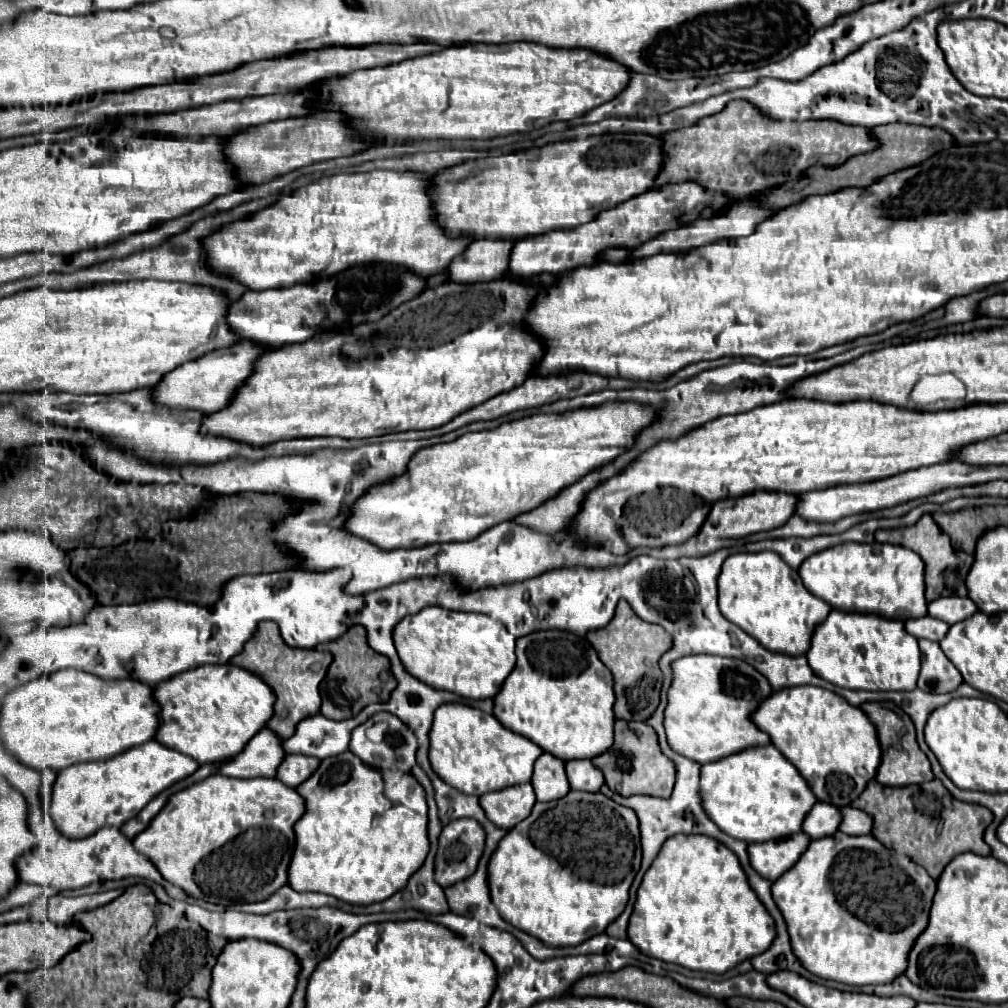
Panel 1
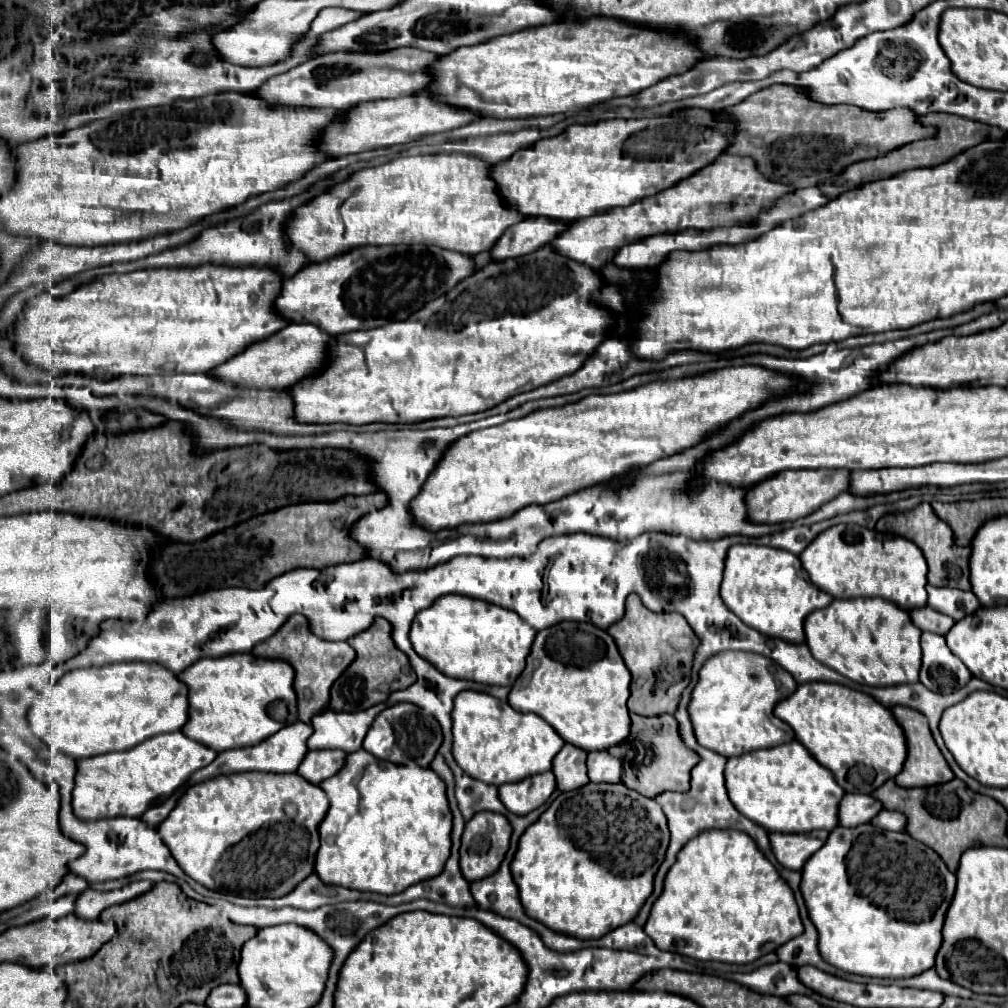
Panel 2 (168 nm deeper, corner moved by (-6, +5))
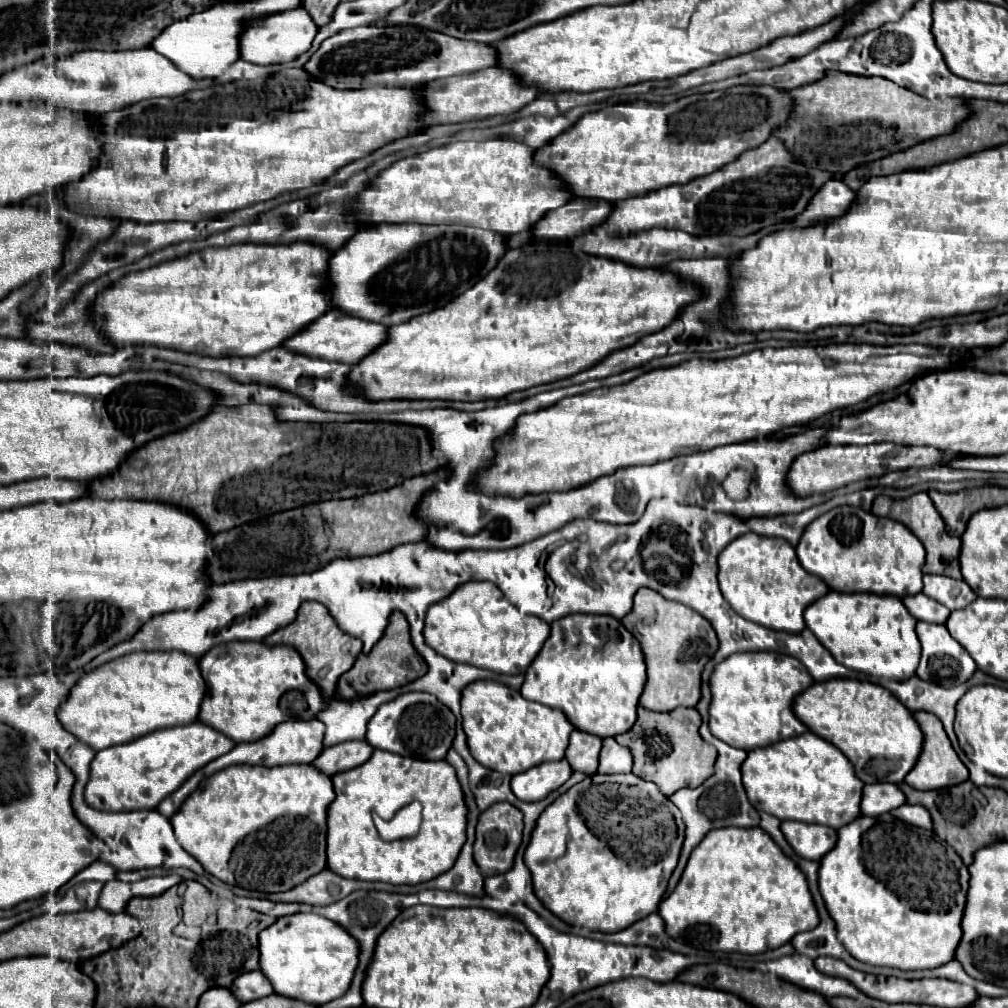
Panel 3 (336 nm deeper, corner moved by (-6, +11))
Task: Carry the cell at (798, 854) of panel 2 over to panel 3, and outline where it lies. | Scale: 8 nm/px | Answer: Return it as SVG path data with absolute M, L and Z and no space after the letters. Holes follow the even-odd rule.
M783 821L781 831L797 855L813 861L819 861L837 843L837 831L825 825Z

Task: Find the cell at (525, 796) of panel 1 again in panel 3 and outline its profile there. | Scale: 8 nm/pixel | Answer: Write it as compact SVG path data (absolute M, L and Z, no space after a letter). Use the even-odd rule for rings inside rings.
M567 759L541 763L529 771L513 775L511 789L521 801L541 801L545 795L559 789L571 773L573 769Z

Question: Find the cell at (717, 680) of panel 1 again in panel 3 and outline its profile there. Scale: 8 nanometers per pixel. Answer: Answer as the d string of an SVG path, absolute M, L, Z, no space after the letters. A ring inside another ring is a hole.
M747 651L747 653L731 655L723 663L719 663L711 675L713 701L709 707L709 715L711 715L709 727L711 727L713 735L717 735L721 741L725 741L733 747L741 747L745 751L777 743L779 739L789 739L789 737L801 735L809 729L793 713L793 701L799 693L803 693L813 683L815 681L809 675L809 671L805 669L805 665L801 661L797 661L795 657L789 657L789 655L783 655L777 651Z

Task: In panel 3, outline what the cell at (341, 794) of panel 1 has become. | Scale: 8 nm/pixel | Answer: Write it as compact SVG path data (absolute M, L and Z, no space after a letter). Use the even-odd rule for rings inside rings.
M377 749L375 755L359 765L357 769L349 769L331 777L335 785L335 803L329 807L329 835L327 835L327 865L331 871L345 875L347 879L361 881L383 881L391 885L417 885L429 881L443 871L453 867L465 839L467 839L467 803L463 789L457 781L455 769L447 761L417 761L413 757L401 757L389 751ZM413 799L423 803L423 823L421 831L413 839L401 839L397 843L383 841L373 825L373 811L397 811L411 803Z

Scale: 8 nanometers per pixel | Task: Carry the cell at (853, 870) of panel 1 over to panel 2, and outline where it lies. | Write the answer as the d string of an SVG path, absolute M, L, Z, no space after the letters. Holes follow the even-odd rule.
M865 823L865 825L853 827L853 829L835 827L829 833L825 845L813 857L809 857L807 863L803 865L799 889L805 899L809 919L815 925L817 935L819 935L819 953L829 965L833 965L839 971L853 973L853 975L899 979L899 977L913 977L913 975L923 973L933 967L933 957L937 953L937 945L941 945L941 927L943 927L945 911L947 911L947 907L953 899L953 891L955 891L955 875L945 867L941 857L937 857L937 853L933 853L933 849L929 849L927 845L921 845L919 841L913 841L907 833L891 833L891 831L883 831L883 829L877 829L875 825Z

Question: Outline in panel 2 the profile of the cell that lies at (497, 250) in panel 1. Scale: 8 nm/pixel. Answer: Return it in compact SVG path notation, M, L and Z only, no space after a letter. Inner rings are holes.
M533 217L511 225L491 247L493 261L505 261L523 257L543 245L547 245L567 223L545 221L545 217Z

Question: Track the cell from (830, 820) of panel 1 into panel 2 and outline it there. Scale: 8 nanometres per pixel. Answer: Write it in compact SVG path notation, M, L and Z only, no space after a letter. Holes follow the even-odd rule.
M845 793L839 803L837 821L841 827L857 827L861 823L867 823L879 811L881 811L881 803L875 801L871 795Z

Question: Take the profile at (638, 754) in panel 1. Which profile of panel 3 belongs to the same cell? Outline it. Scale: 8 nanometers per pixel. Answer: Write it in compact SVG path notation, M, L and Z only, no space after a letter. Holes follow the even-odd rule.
M639 707L639 717L637 723L627 731L615 737L615 741L623 747L627 747L633 753L633 773L637 777L649 779L653 783L657 783L661 787L661 791L665 795L673 795L675 791L683 789L683 787L699 787L705 779L709 779L715 771L715 759L717 759L717 749L703 741L699 735L699 727L701 727L701 715L697 709L687 709L687 707L677 707L671 713L657 713L657 711L649 711L645 707Z

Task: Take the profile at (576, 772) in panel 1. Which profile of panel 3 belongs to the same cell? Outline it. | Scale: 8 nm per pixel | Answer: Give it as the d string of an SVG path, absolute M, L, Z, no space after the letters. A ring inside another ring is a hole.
M613 737L603 739L603 749L599 755L599 773L631 773L633 755L629 749L621 747Z

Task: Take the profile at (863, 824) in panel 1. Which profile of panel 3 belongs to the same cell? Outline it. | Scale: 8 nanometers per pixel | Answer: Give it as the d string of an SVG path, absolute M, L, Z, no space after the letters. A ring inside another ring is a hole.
M901 805L891 813L897 815L897 819L905 819L905 823L909 823L909 825L915 825L921 829L933 829L929 809L925 809L921 805Z

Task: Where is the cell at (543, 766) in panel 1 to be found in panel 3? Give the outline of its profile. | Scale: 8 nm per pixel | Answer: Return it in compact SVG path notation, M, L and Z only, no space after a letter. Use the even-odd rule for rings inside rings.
M575 729L571 733L565 757L569 759L573 771L581 771L581 773L593 775L593 773L597 773L601 747L603 747L603 739L601 737Z

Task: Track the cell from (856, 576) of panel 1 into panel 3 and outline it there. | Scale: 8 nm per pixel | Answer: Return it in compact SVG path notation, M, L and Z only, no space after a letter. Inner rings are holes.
M841 505L817 517L801 535L797 549L799 563L813 575L825 579L833 591L877 593L907 597L923 589L921 567L925 549L919 539L893 519L877 517L861 507Z

